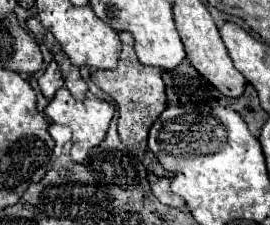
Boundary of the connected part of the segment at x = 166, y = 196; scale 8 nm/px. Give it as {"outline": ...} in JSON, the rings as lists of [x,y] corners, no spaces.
{"outline":[[[149,173],[149,183],[151,183],[151,191],[153,191],[153,195],[155,195],[161,203],[179,209],[179,207],[185,205],[185,201],[183,201],[181,197],[177,197],[177,195],[169,189],[169,181],[171,181],[169,177],[157,177],[157,175]]]}

